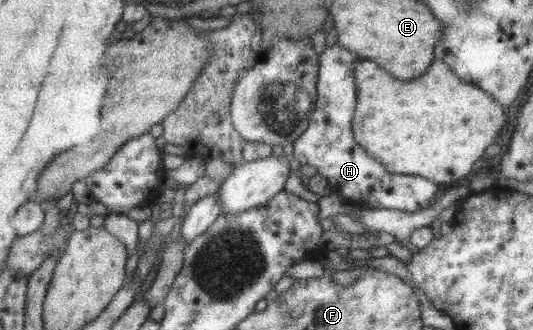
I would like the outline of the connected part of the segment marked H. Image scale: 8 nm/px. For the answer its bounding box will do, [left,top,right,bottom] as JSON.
[292,44,438,213]

